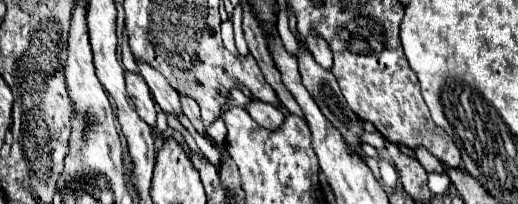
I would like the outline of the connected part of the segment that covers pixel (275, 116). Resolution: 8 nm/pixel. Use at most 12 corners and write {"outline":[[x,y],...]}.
{"outline":[[254,99],[246,105],[250,117],[266,127],[278,129],[284,115],[270,103]]}

